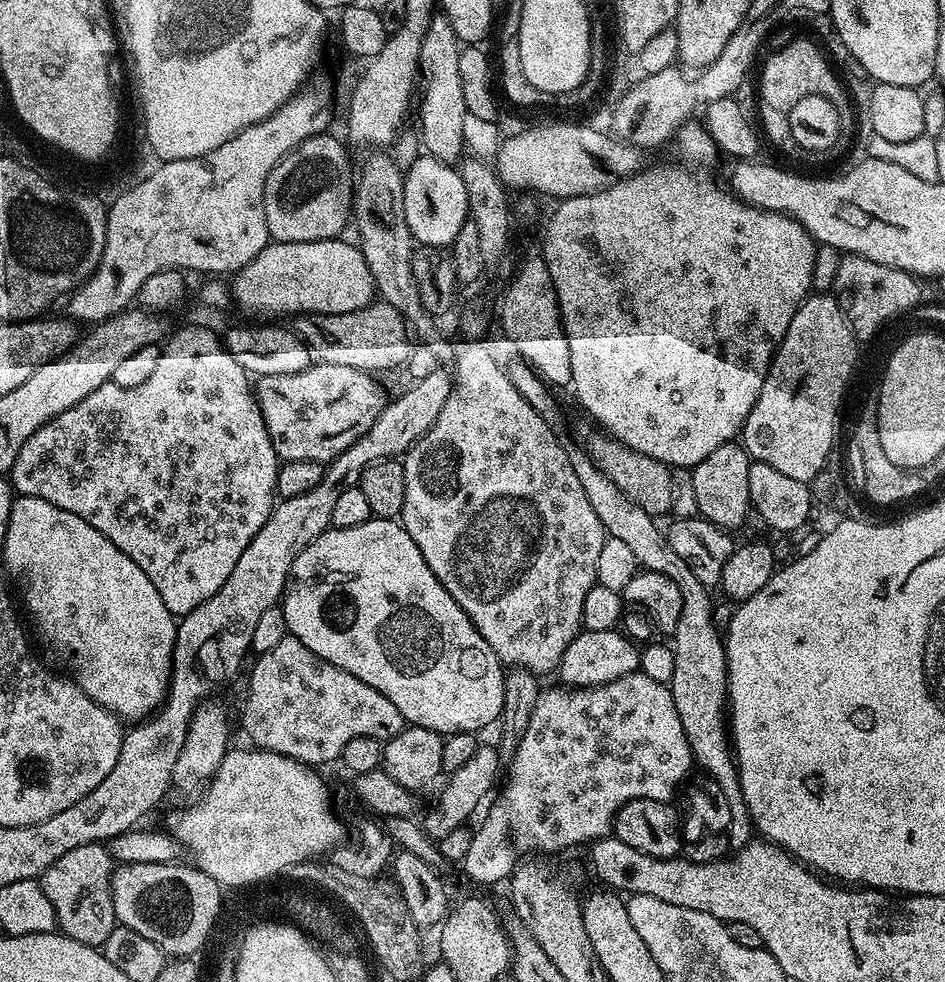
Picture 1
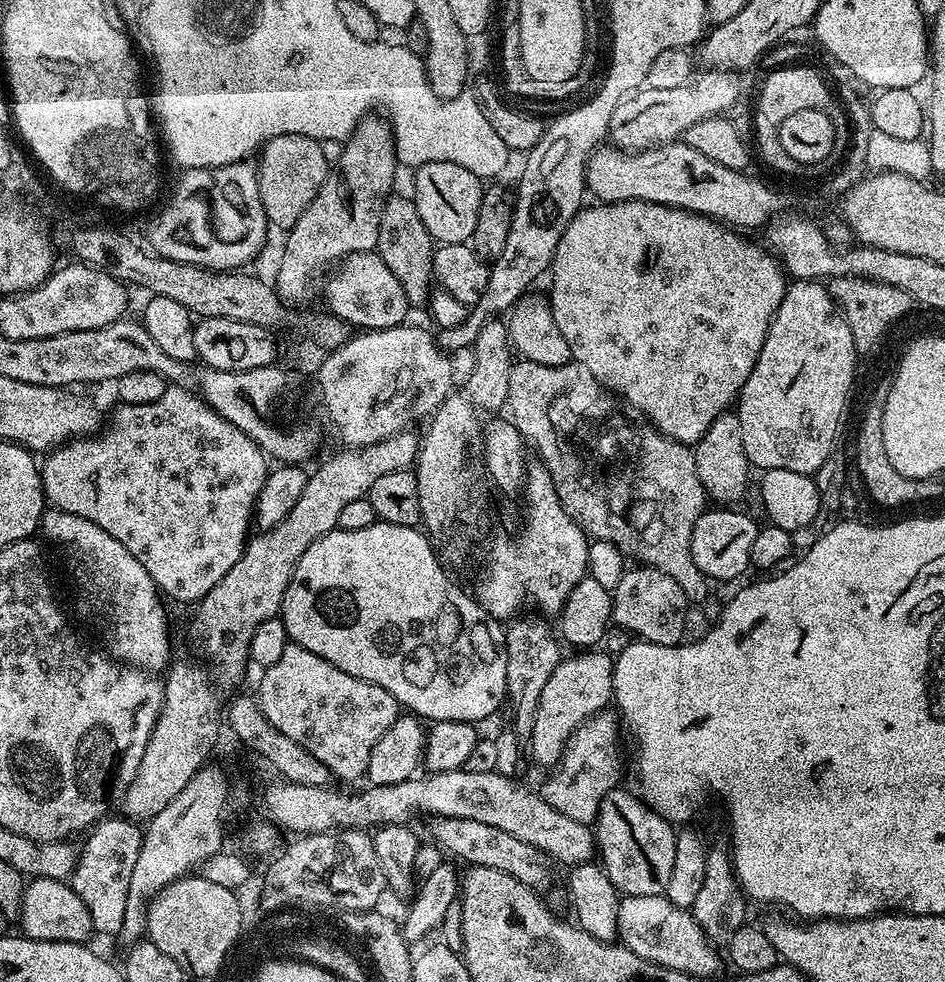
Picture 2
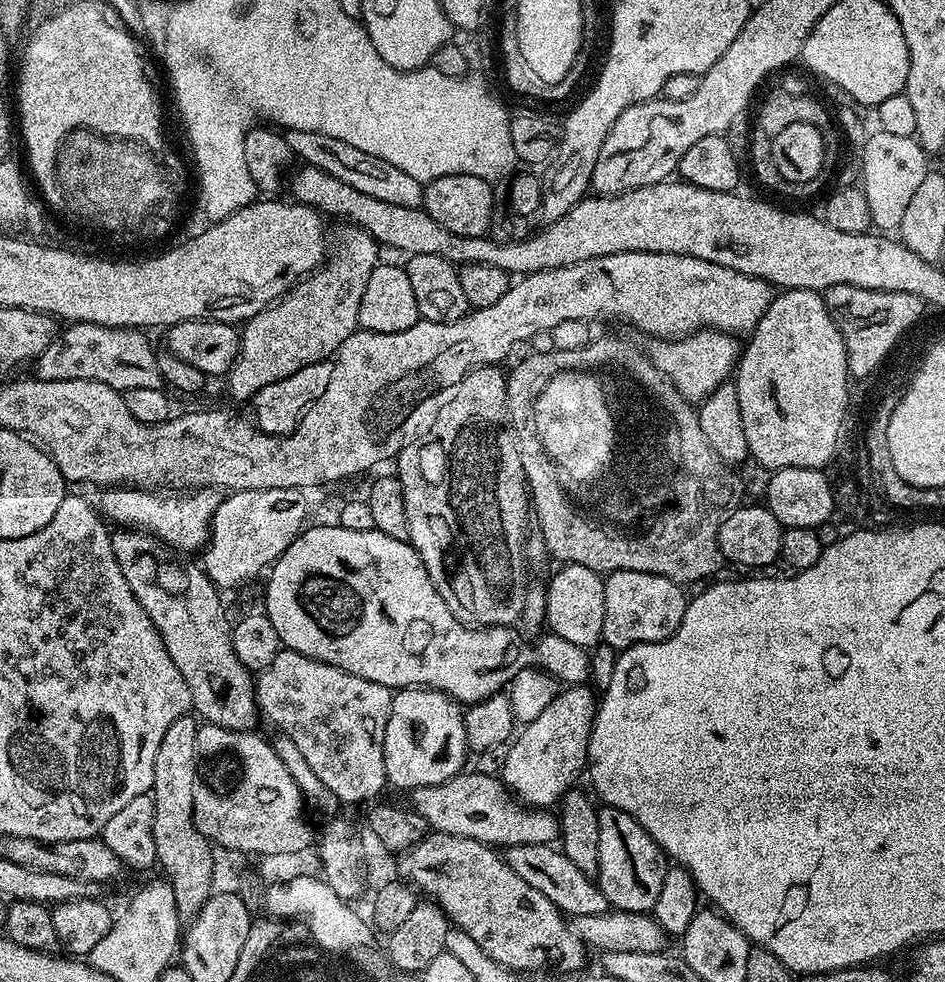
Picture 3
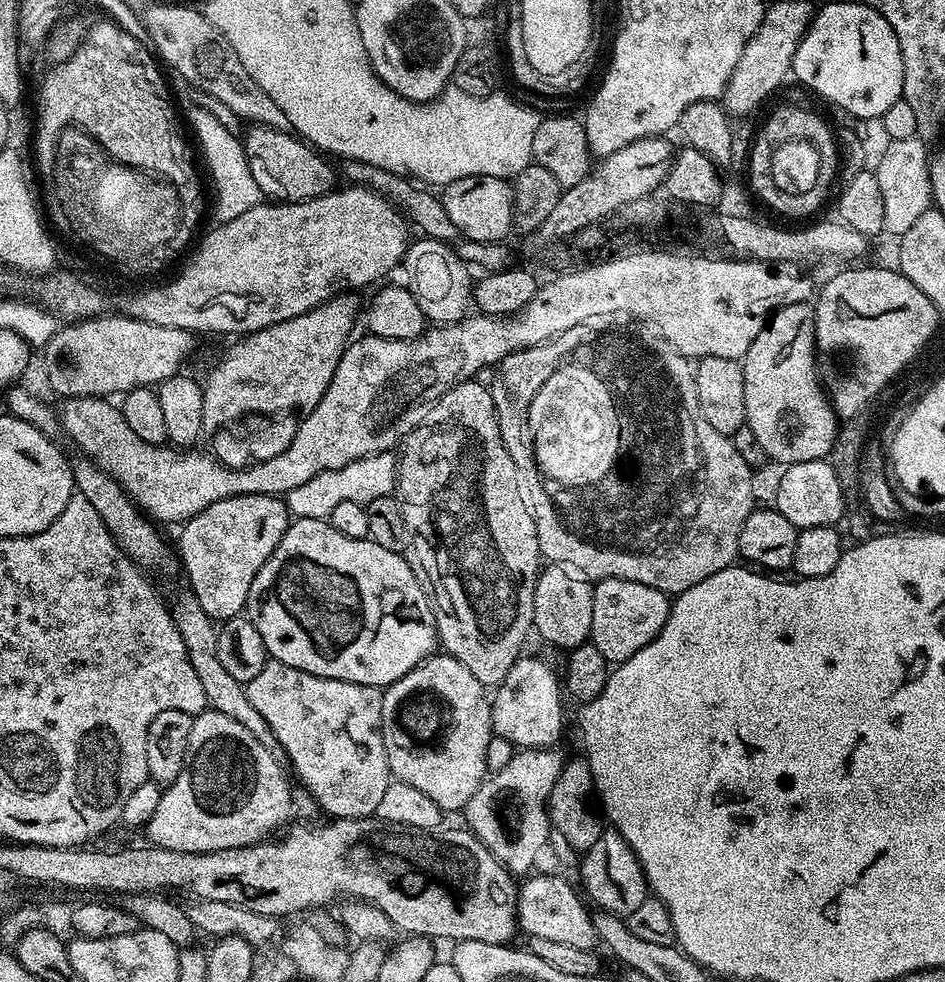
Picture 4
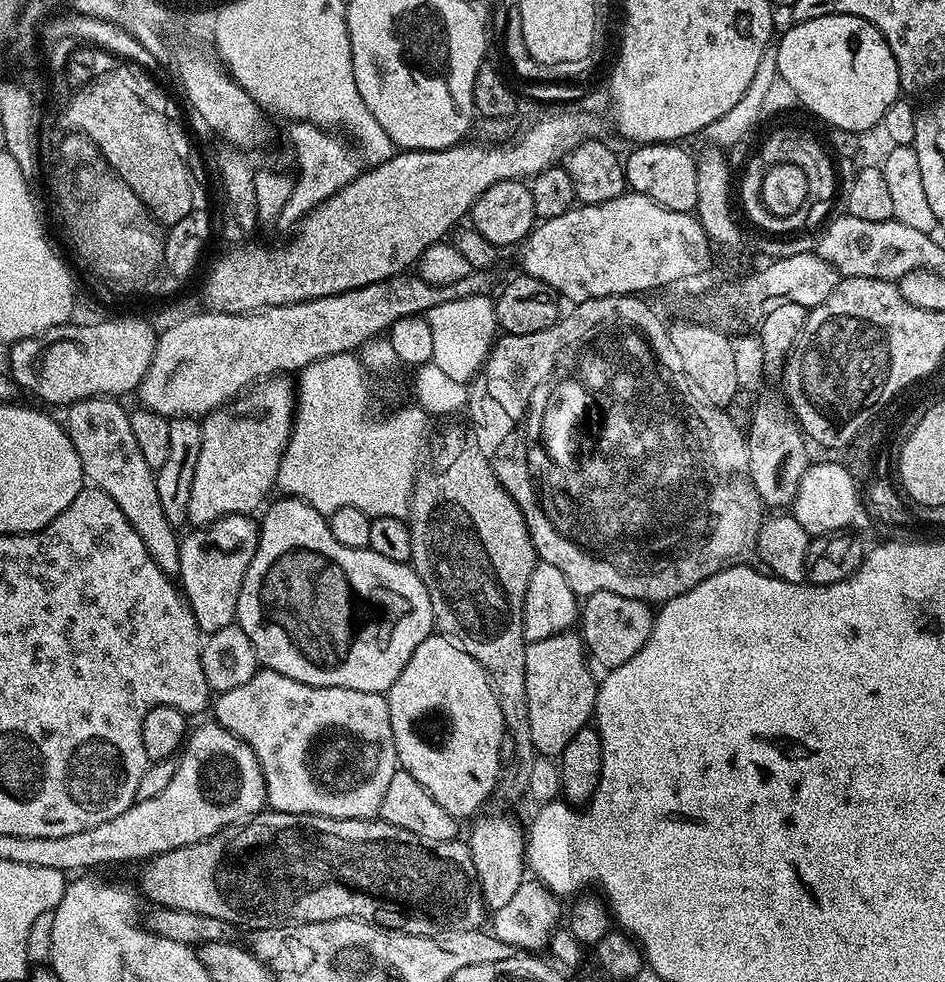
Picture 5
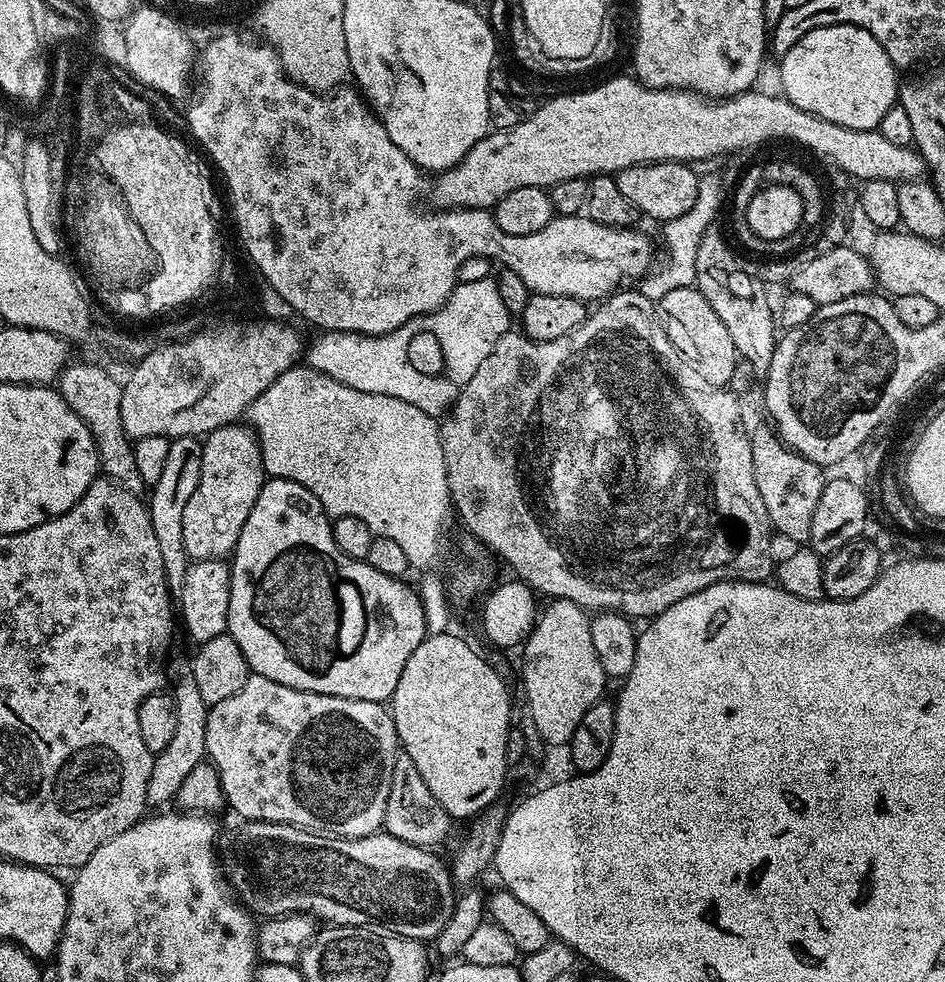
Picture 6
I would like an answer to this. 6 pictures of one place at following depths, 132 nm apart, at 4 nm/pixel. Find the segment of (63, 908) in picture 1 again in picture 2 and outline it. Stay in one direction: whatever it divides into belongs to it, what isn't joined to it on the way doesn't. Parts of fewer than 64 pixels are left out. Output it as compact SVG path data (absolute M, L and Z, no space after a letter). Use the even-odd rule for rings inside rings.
M112 814L95 825L87 836L70 883L74 894L78 894L78 898L86 902L86 910L90 910L93 929L104 936L119 937L124 931L130 874L134 871L134 862L138 862L138 850L144 845L144 833L135 819Z

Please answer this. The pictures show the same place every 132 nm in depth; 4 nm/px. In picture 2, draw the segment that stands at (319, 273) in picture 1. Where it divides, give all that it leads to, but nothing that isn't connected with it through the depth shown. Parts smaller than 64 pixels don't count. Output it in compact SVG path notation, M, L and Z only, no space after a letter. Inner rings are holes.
M375 251L359 252L348 257L327 280L328 285L324 288L325 294L328 295L327 309L331 315L343 320L353 329L394 328L407 321L404 319L408 316L410 303L402 288L402 282L394 276L390 267L386 266L386 262Z

